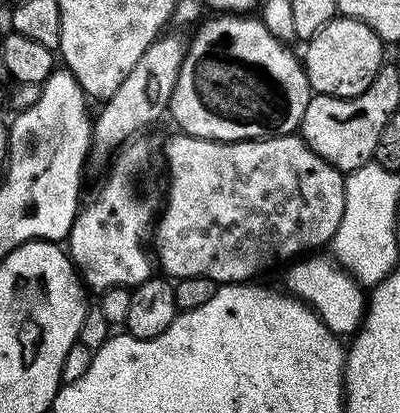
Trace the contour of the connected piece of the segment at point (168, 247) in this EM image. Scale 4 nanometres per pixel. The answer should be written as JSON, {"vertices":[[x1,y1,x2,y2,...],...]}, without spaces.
{"vertices":[[184,134,176,135,171,137,165,144,165,164,169,167,169,192,167,188,163,196,163,207,156,217,155,227,151,232,151,241,153,240,151,248,155,253,155,260,160,271,166,277,177,281,189,280,192,276,202,276,205,280,214,280,212,283,217,286,243,284,257,278,257,275,264,268,269,268,272,264,283,263,282,265,284,265,286,262,296,261,314,250,324,249,321,247,325,243,328,245,334,239,332,236,336,232,340,233,342,231,345,176,335,165,320,157,300,135,264,136,261,140,236,140,235,142,204,140,198,136,186,136]]}

